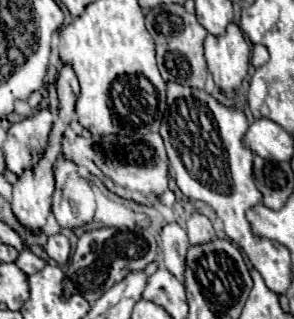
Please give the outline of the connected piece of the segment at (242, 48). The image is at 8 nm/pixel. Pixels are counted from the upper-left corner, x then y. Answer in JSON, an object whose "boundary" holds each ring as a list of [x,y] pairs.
{"boundary":[[[234,22],[228,24],[226,34],[206,36],[204,56],[208,70],[212,72],[212,78],[222,92],[236,90],[248,74],[250,48],[244,40],[242,30]]]}

